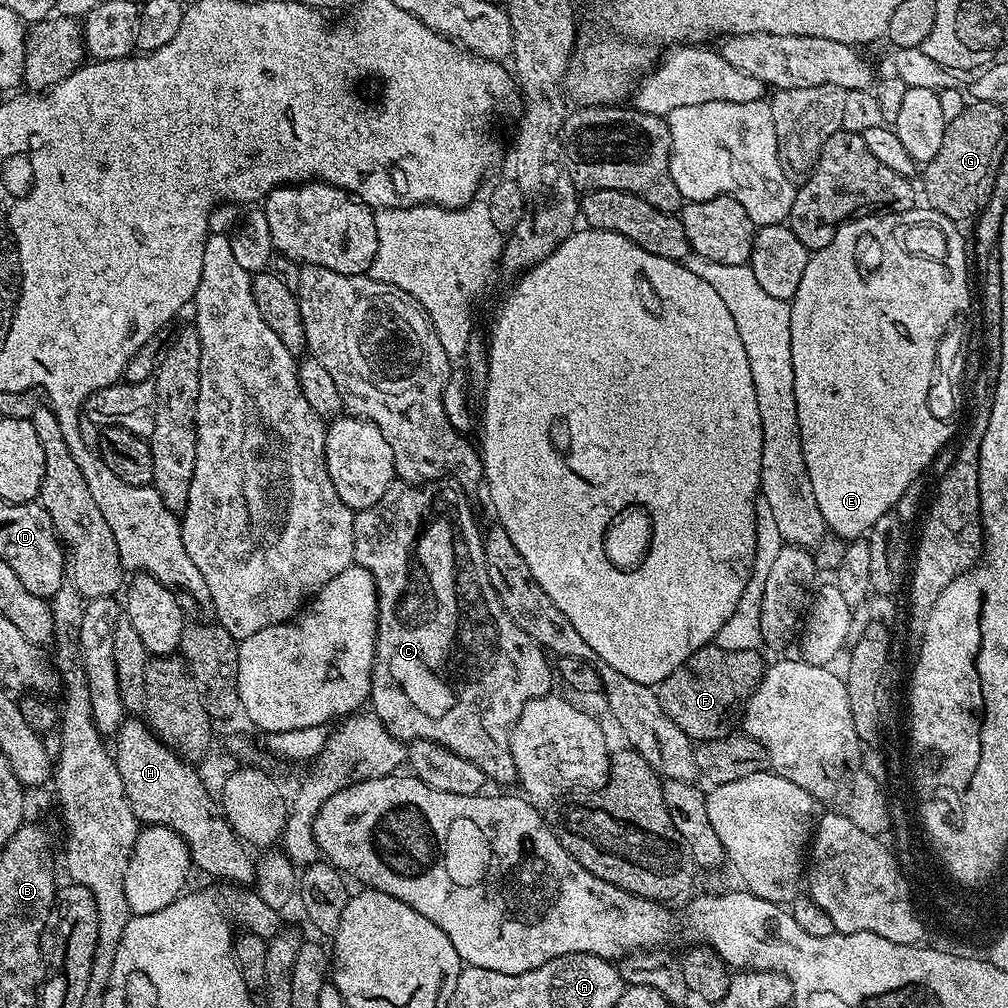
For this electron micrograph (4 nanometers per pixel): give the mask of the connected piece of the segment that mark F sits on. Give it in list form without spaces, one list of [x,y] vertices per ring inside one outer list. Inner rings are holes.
[[[715,642],[699,648],[658,685],[661,706],[693,742],[733,735],[741,723],[744,705],[764,677],[766,660],[760,655],[759,651],[722,650]]]

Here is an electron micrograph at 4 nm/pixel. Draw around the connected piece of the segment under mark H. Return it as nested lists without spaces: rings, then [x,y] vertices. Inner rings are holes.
[[[140,718],[125,719],[119,732],[114,736],[116,769],[118,774],[122,774],[122,786],[126,790],[126,798],[134,810],[137,821],[144,826],[161,824],[177,832],[188,846],[193,865],[197,869],[200,867],[206,875],[217,876],[220,880],[226,880],[222,882],[232,886],[251,885],[256,880],[256,864],[251,854],[247,852],[249,849],[244,840],[236,835],[229,824],[228,817],[224,815],[224,809],[221,808],[221,801],[215,795],[212,797],[212,792],[204,785],[203,778],[192,769],[195,767],[189,761],[183,760],[173,748],[169,748],[163,739],[143,719],[141,720]]]

